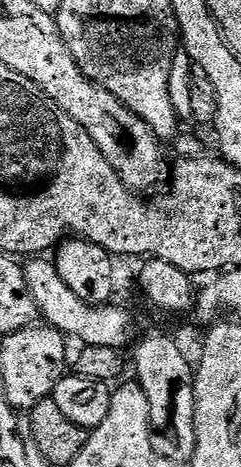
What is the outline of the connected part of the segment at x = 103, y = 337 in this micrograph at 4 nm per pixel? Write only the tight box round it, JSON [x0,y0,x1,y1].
[24,258,130,350]

